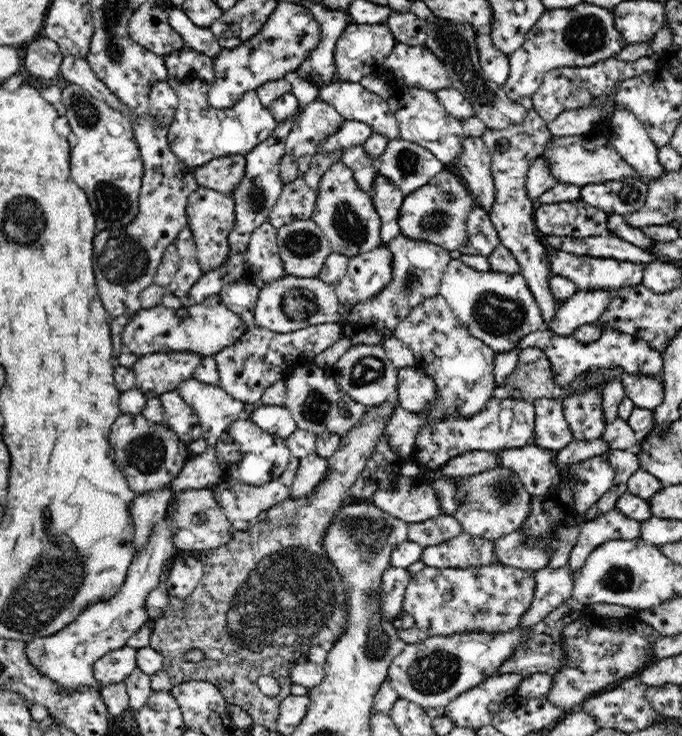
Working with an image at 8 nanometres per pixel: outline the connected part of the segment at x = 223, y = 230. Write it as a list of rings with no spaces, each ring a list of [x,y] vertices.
[[[199,187],[188,197],[186,215],[188,215],[187,228],[191,230],[196,245],[197,262],[200,263],[201,272],[206,274],[208,271],[218,268],[228,258],[228,237],[236,225],[234,200],[230,195]]]

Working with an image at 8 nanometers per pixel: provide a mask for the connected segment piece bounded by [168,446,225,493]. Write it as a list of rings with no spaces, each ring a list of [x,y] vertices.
[[[209,446],[202,454],[191,456],[178,476],[168,485],[176,493],[180,490],[212,489],[223,479],[225,476],[218,464],[215,446]]]

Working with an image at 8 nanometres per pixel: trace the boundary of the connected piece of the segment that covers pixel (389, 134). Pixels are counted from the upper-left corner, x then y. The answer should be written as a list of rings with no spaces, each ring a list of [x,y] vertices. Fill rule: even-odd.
[[[333,80],[321,84],[318,100],[331,104],[346,120],[368,124],[388,141],[399,138],[399,124],[387,99],[366,90],[359,82]]]

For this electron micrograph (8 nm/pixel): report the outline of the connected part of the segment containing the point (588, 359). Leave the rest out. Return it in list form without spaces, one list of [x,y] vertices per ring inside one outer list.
[[[601,326],[598,340],[591,343],[581,343],[572,335],[560,336],[550,328],[544,331],[536,331],[523,336],[515,349],[505,353],[497,353],[494,359],[493,375],[498,387],[504,386],[518,366],[519,354],[524,348],[539,348],[550,361],[555,372],[555,380],[559,386],[568,386],[576,378],[576,374],[594,368],[621,368],[624,373],[639,372],[646,376],[661,376],[663,374],[663,356],[661,352],[650,347],[646,341],[632,337],[632,335],[620,333],[614,329]]]

